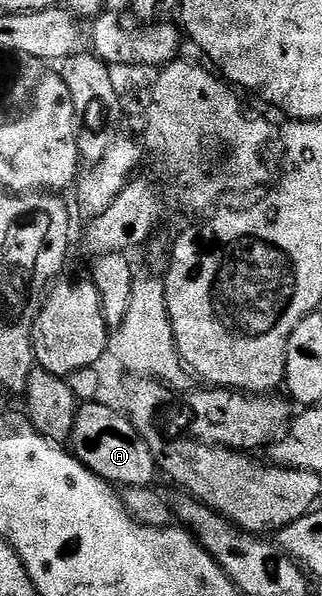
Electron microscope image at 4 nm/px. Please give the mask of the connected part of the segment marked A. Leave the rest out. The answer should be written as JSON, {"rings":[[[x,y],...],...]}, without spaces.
{"rings":[[[87,401],[78,408],[69,440],[70,450],[106,483],[123,489],[151,487],[157,476],[157,457],[122,410],[114,411],[104,401]]]}

